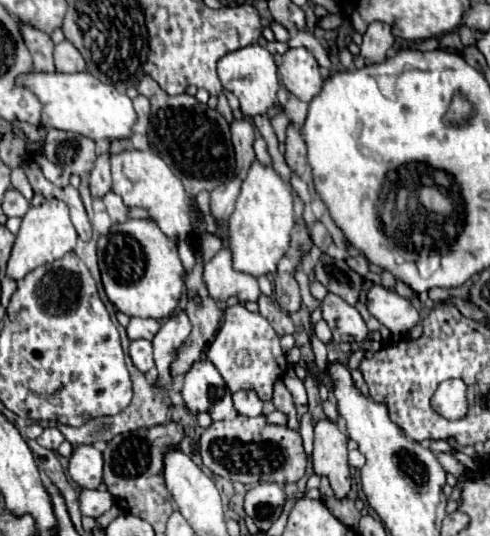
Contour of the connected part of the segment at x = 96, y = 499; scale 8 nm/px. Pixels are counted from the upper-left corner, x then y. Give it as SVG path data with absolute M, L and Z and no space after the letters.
M84 489L80 493L80 511L86 517L98 519L102 513L106 513L114 505L114 499L108 491L96 491L96 489Z

